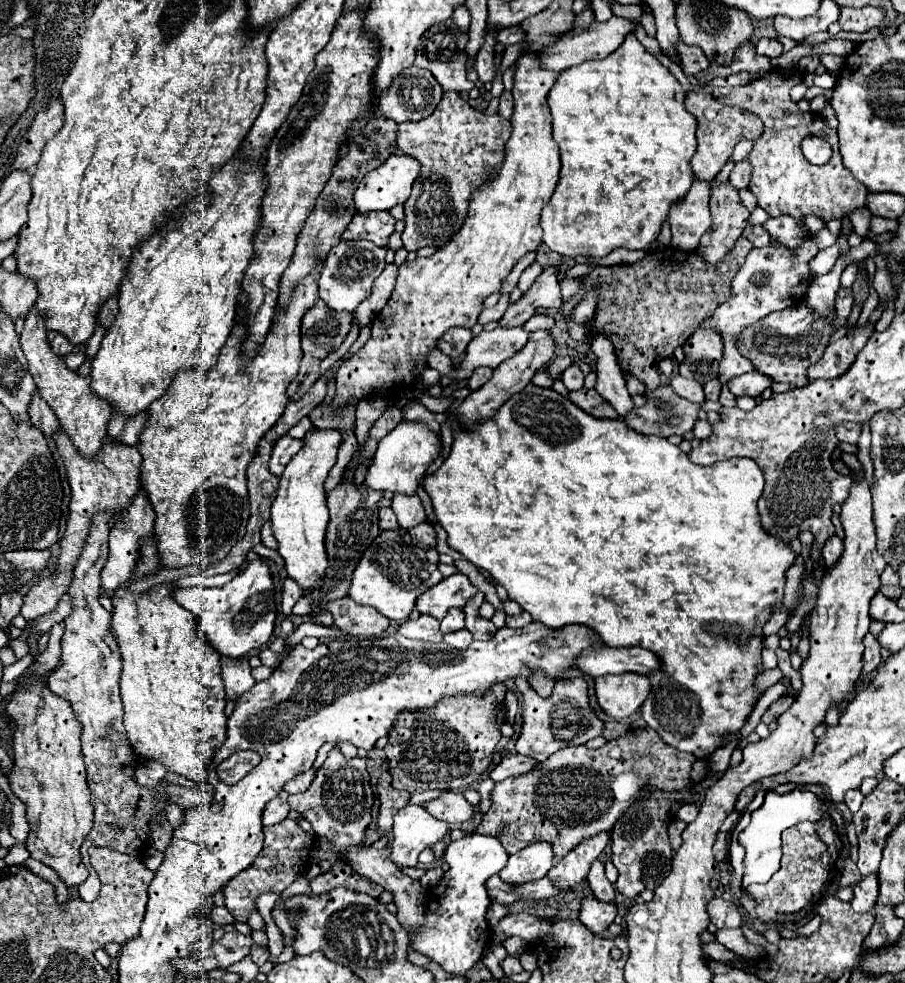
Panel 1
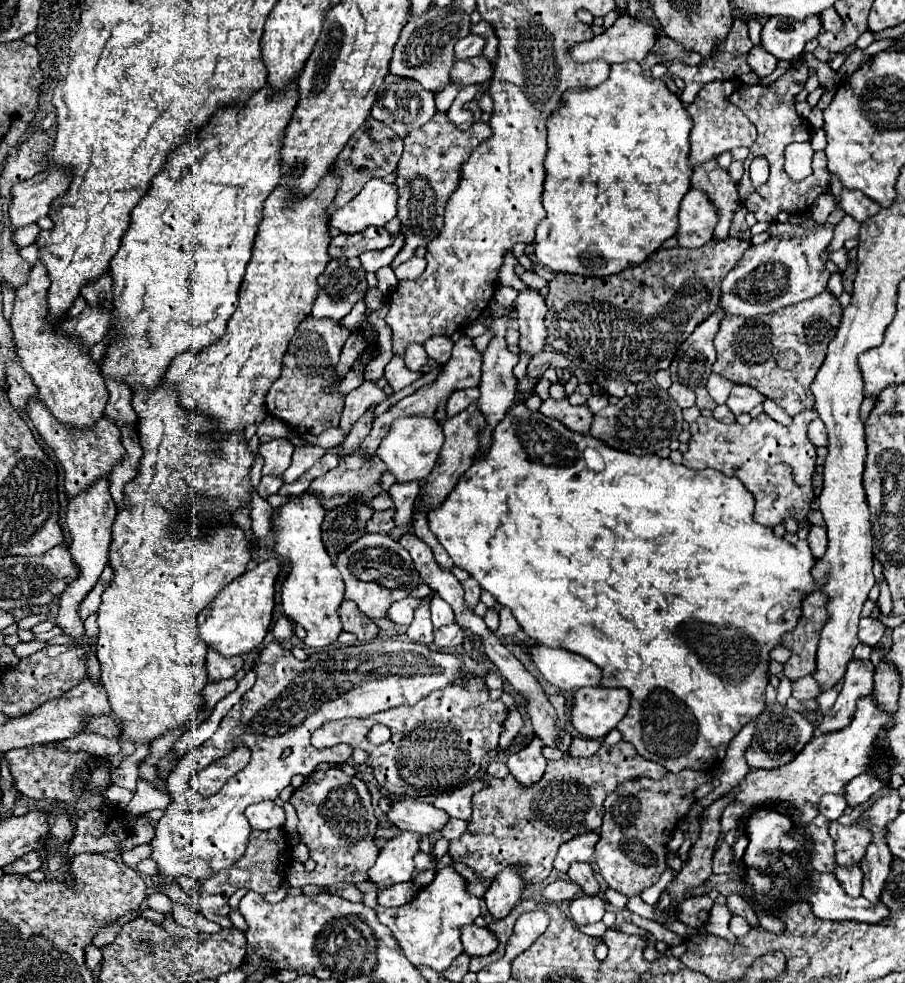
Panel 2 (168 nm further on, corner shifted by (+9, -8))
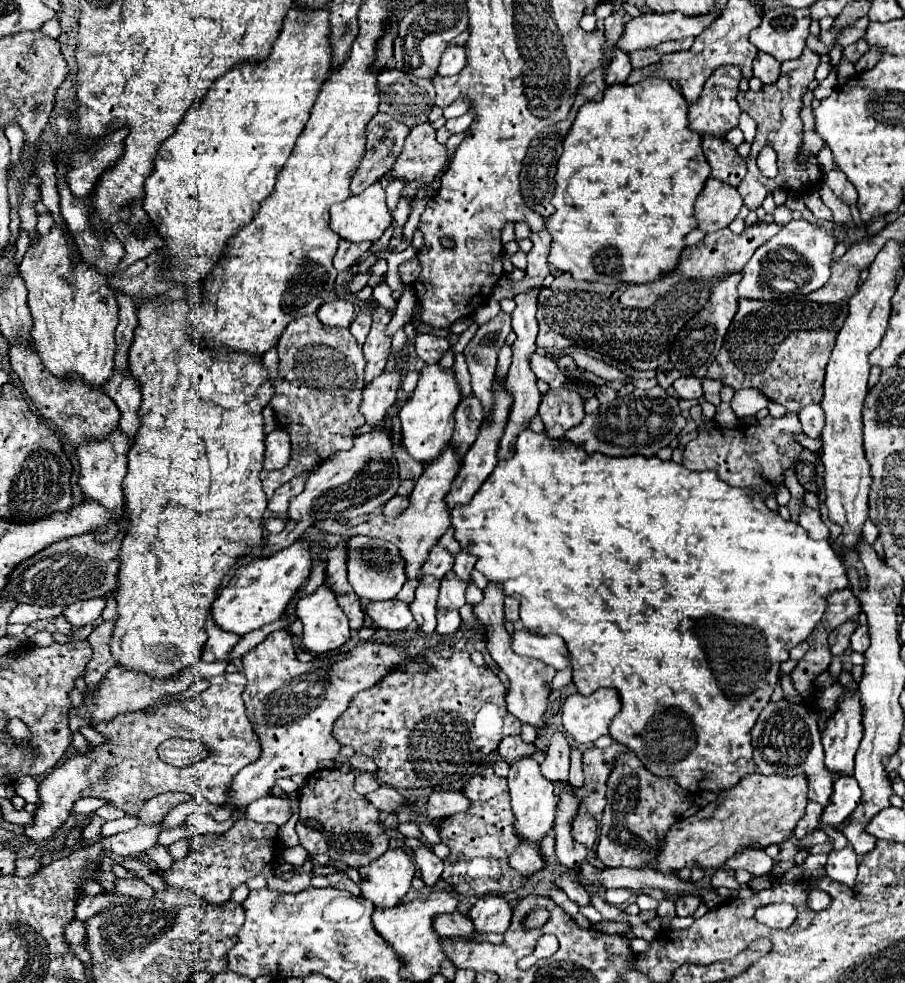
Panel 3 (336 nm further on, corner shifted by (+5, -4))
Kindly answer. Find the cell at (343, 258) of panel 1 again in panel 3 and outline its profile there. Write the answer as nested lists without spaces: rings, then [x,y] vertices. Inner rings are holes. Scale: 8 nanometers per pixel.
[[[338,294],[338,298],[330,304],[324,304],[318,310],[318,318],[324,326],[336,326],[336,328],[348,328],[352,324],[354,306],[348,302],[344,294]]]

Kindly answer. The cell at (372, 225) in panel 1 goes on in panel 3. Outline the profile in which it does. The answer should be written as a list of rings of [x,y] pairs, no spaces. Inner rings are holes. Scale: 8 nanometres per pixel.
[[[340,242],[338,252],[336,252],[336,256],[334,256],[334,268],[336,268],[338,272],[348,270],[350,266],[354,266],[354,264],[360,260],[360,256],[362,256],[368,248],[370,248],[370,246],[368,246],[366,242],[362,242],[362,244]]]

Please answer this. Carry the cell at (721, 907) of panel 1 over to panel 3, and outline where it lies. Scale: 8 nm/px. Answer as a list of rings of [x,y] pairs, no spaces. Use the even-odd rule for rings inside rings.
[[[684,894],[676,900],[676,916],[692,916],[700,906],[700,898],[692,894]]]

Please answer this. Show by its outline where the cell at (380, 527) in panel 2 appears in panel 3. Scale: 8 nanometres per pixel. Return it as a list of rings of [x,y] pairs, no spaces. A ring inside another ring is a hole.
[[[394,496],[390,502],[386,502],[384,506],[384,514],[386,516],[400,516],[410,504],[410,496]]]

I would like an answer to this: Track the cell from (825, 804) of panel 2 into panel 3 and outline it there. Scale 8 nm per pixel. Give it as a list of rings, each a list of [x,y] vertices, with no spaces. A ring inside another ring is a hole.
[[[788,700],[768,704],[752,730],[752,746],[754,762],[760,774],[792,776],[792,770],[798,770],[798,774],[804,774],[808,778],[808,800],[820,802],[822,806],[824,802],[828,802],[828,794],[832,794],[834,776],[828,774],[824,766],[824,752],[820,744],[816,714],[808,706]]]

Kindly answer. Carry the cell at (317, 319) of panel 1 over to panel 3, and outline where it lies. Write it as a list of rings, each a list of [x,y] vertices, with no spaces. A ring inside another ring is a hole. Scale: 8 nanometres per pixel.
[[[316,314],[300,316],[284,328],[278,342],[278,356],[278,376],[274,380],[276,396],[270,406],[274,408],[280,428],[290,434],[292,456],[286,468],[278,472],[260,472],[262,490],[268,498],[294,476],[312,472],[334,454],[350,450],[354,446],[354,432],[366,424],[360,414],[362,390],[366,386],[366,358],[350,330],[324,326],[318,322]]]

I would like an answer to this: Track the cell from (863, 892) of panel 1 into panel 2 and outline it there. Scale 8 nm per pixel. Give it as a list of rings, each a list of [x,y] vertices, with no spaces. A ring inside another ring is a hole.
[[[838,866],[834,876],[844,886],[844,890],[846,890],[848,896],[858,898],[862,894],[862,878],[864,878],[864,874],[862,874],[860,866],[852,866],[852,870],[844,870],[842,866]]]

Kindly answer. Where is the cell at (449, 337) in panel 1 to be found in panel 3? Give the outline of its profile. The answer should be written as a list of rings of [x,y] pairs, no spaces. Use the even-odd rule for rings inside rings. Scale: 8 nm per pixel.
[[[418,334],[414,338],[414,346],[418,358],[422,358],[426,364],[436,364],[442,358],[442,354],[450,348],[446,338],[438,338],[432,334]]]

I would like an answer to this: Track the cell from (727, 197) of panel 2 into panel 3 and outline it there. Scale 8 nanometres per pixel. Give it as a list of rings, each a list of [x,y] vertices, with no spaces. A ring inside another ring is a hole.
[[[714,134],[702,136],[702,148],[712,168],[712,178],[738,186],[746,174],[746,162],[736,152],[736,148],[728,140],[724,140],[724,136]]]

